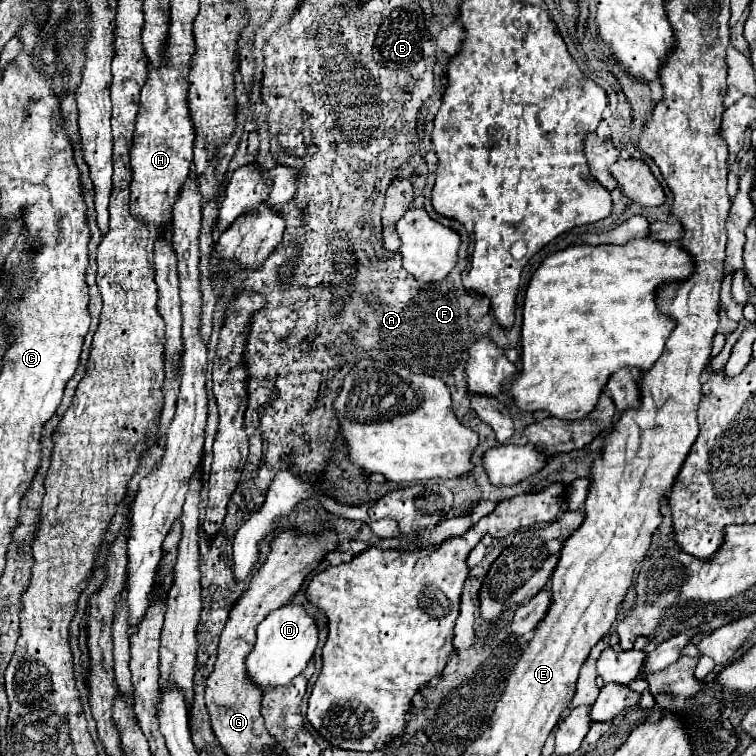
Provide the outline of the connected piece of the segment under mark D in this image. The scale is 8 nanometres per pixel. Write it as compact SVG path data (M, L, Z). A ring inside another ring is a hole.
M286 603L274 611L270 611L268 617L258 625L258 641L246 661L248 675L260 689L286 685L298 673L302 673L306 669L306 663L312 659L316 645L318 645L316 617L308 615L302 605Z

